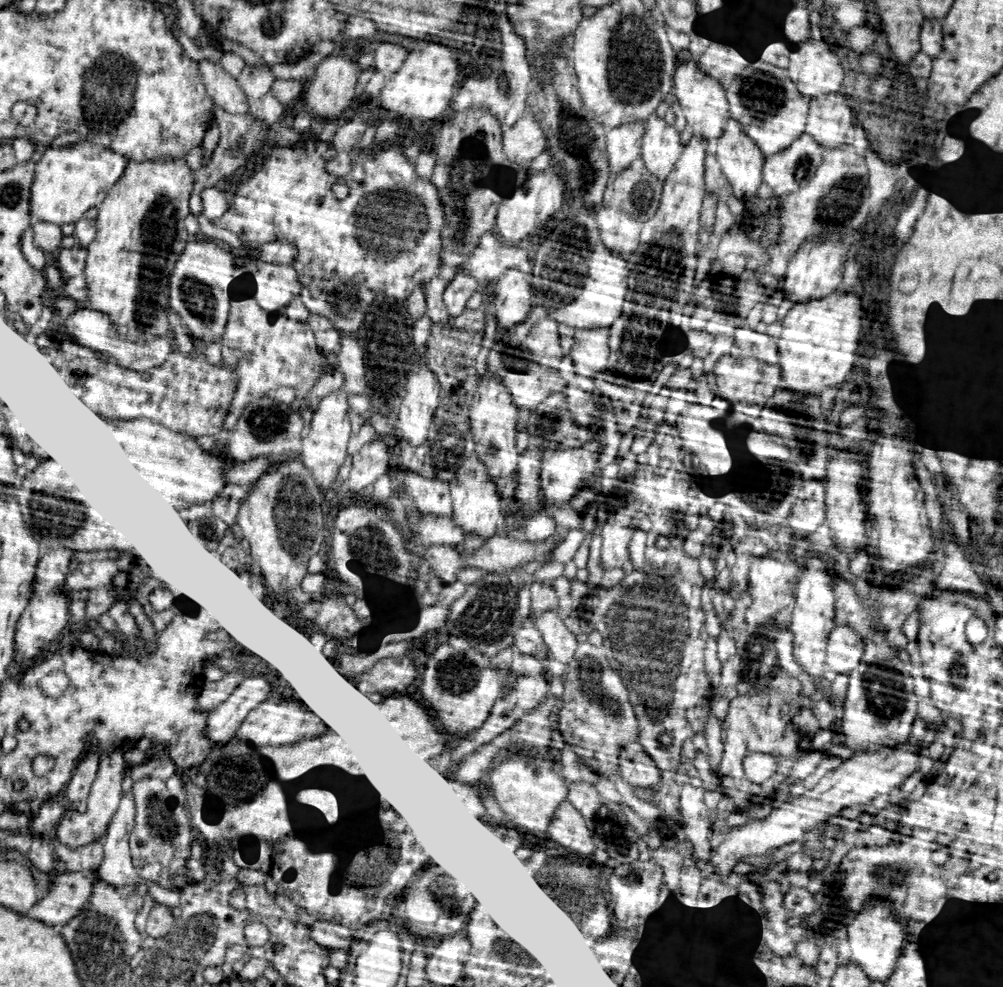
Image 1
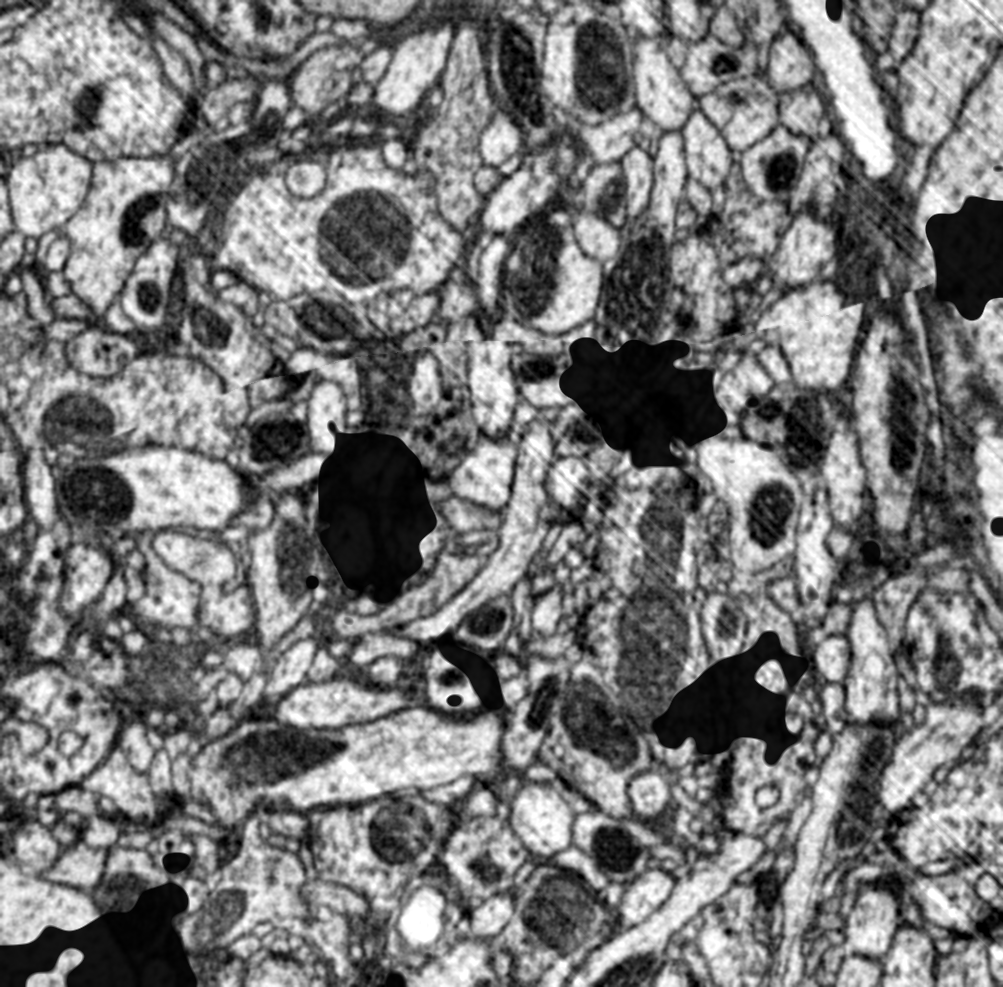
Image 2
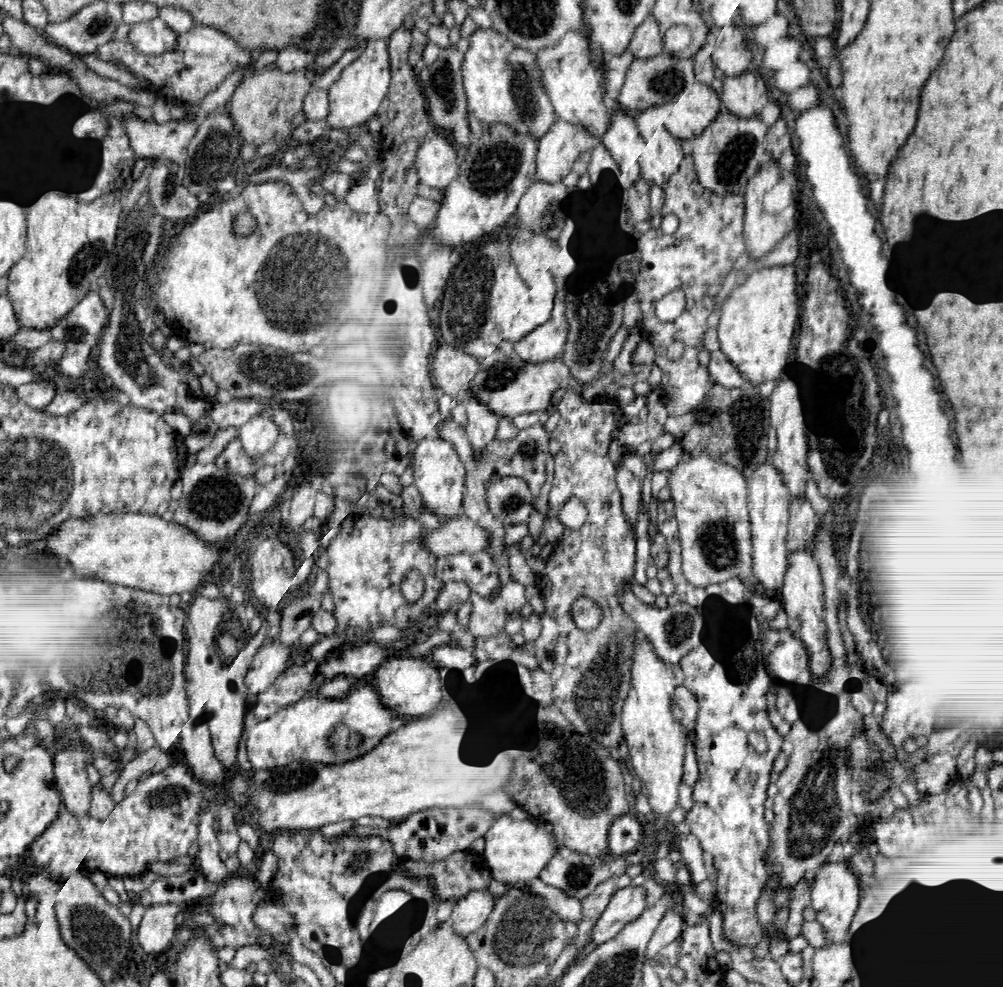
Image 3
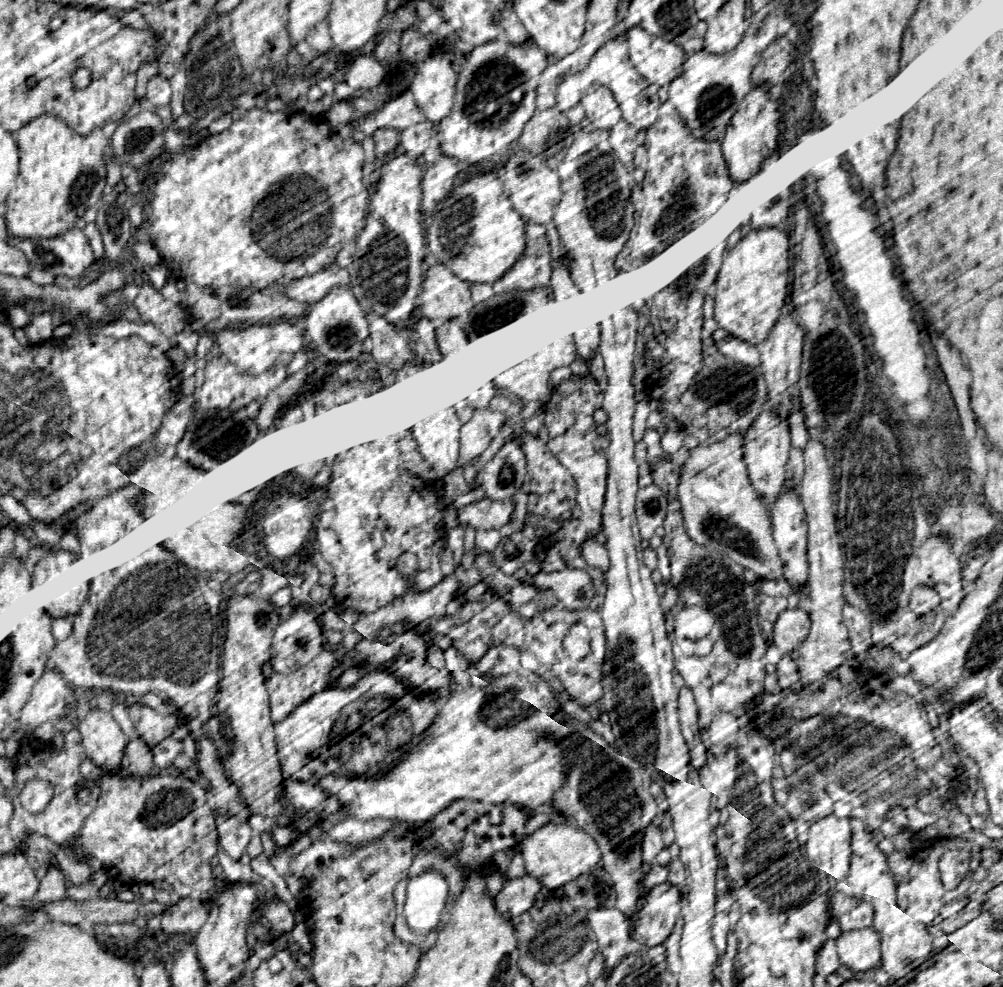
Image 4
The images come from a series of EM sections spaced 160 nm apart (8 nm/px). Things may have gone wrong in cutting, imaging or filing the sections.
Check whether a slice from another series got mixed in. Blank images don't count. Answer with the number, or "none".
none

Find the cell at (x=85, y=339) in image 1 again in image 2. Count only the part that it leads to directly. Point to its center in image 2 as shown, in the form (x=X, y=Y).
(x=94, y=353)

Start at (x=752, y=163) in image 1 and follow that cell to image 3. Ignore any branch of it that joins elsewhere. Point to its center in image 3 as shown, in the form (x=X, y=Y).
(x=660, y=155)

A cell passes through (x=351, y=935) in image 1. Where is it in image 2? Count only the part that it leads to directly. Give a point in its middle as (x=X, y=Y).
(x=316, y=892)

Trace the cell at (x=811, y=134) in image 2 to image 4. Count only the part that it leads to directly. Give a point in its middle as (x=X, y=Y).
(x=725, y=32)

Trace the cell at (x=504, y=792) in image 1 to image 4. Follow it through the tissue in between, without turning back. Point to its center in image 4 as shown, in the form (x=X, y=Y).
(x=556, y=855)

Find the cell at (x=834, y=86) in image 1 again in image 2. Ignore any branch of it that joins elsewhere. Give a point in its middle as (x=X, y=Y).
(x=790, y=69)

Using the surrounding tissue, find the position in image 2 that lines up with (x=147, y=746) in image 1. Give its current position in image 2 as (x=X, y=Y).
(x=179, y=725)

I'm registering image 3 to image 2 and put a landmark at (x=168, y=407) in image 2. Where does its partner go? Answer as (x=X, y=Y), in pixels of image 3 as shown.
(x=116, y=460)

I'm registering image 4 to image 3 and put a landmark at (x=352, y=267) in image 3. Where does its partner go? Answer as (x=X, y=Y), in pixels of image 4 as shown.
(x=344, y=201)

